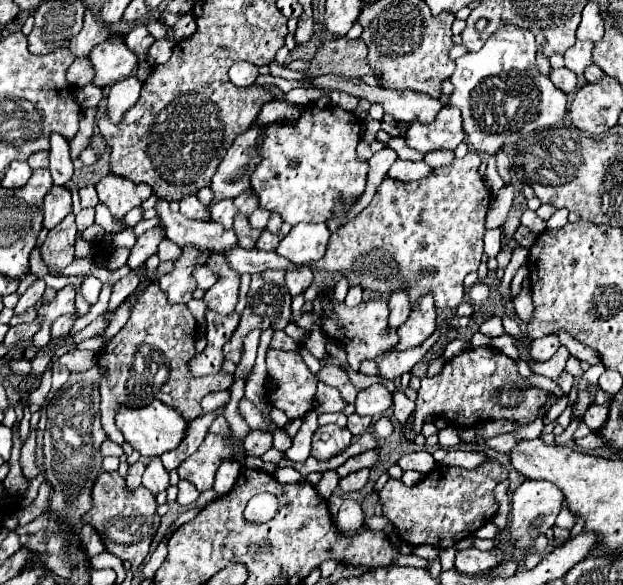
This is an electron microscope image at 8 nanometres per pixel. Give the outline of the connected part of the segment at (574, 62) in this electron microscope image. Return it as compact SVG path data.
M576 41L576 45L564 53L566 67L576 75L584 75L586 67L592 65L592 51L594 45L590 41Z

